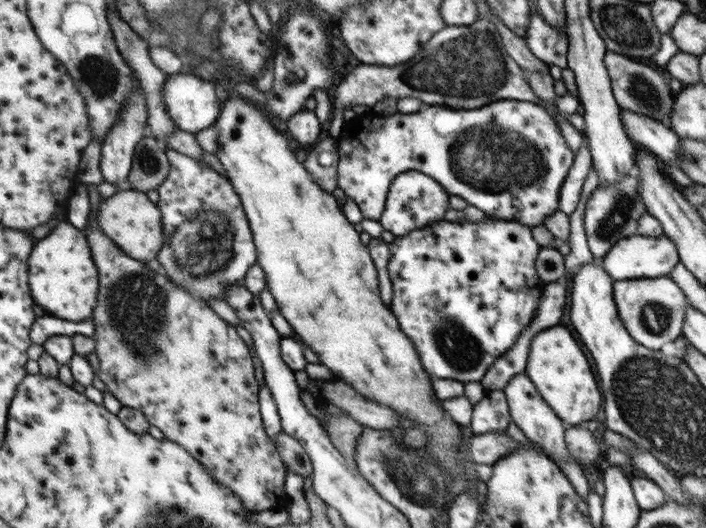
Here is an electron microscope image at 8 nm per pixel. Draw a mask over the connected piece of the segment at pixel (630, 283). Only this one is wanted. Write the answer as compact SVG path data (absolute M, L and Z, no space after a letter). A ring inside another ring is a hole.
M669 276L614 281L613 298L618 316L630 336L647 349L660 351L666 342L681 335L689 304L684 292Z

